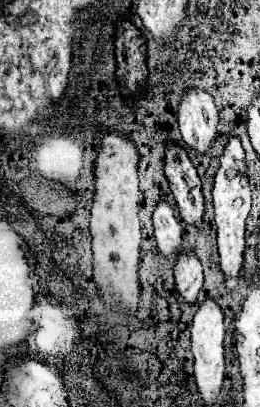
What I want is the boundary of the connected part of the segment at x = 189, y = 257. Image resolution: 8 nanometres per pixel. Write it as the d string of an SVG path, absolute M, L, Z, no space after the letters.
M185 250L179 254L175 264L175 286L185 300L197 300L203 288L203 268L193 250Z

